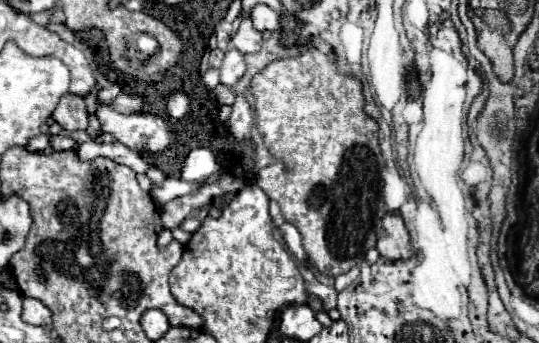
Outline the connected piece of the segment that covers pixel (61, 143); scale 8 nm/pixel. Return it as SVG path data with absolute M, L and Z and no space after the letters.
M52 136L52 148L54 150L76 150L78 142L68 136Z

